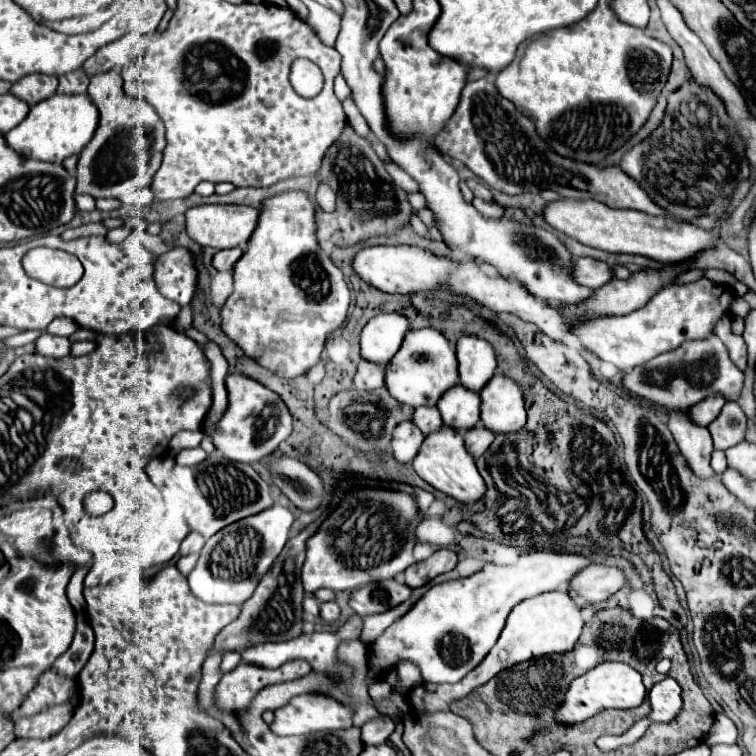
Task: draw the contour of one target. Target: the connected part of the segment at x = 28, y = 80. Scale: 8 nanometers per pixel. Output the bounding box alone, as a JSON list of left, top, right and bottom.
[10,75,58,107]

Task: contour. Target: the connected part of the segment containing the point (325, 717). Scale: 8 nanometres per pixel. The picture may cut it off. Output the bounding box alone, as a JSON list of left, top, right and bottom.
[270,695,352,737]

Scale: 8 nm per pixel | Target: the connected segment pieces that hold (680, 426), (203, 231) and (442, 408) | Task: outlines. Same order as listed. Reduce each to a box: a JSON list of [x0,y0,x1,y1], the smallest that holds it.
[[668,413,714,479],[186,205,258,249],[436,385,480,433]]

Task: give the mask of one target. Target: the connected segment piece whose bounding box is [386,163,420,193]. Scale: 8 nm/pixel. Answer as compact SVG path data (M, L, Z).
M386 163L386 169L388 169L388 173L392 175L392 179L396 181L398 187L402 187L402 189L408 191L408 193L420 193L418 183L416 183L408 173L404 173L396 163Z

